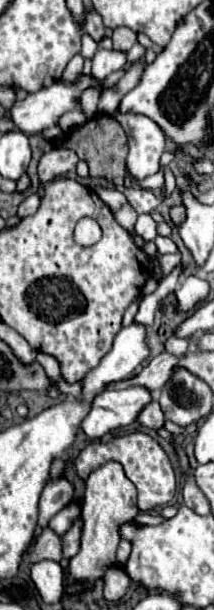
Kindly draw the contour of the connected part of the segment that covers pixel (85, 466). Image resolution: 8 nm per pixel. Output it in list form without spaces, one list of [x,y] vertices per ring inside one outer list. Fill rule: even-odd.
[[[132,432],[132,434],[126,434],[126,436],[116,436],[110,442],[100,442],[100,440],[92,442],[90,446],[86,446],[74,458],[74,472],[80,480],[86,480],[90,476],[90,472],[104,466],[108,460],[116,460],[118,464],[122,464],[124,474],[136,486],[136,490],[138,490],[138,510],[140,512],[150,512],[158,506],[166,506],[172,500],[172,496],[176,492],[176,476],[174,476],[172,464],[168,460],[166,452],[148,434]]]

